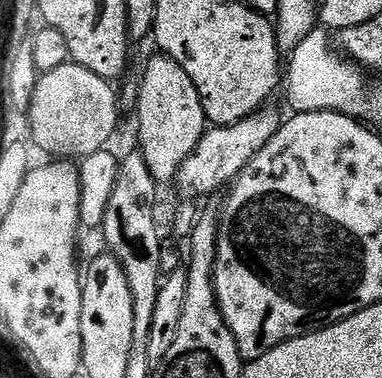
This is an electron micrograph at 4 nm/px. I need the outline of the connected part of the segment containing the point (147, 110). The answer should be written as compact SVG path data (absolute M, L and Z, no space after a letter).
M156 55L149 61L145 74L139 77L137 90L137 137L141 140L139 152L151 170L151 175L159 183L176 182L177 172L183 163L199 147L207 132L207 122L199 91L191 83L191 75L175 63L175 59Z

